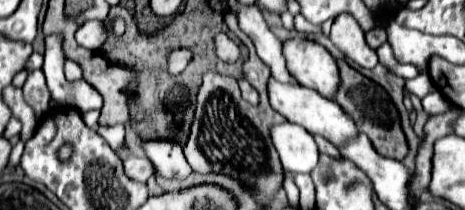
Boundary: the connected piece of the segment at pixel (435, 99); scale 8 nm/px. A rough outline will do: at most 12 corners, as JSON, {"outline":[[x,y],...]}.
{"outline":[[433,90],[423,98],[427,114],[443,114],[449,100]]}

